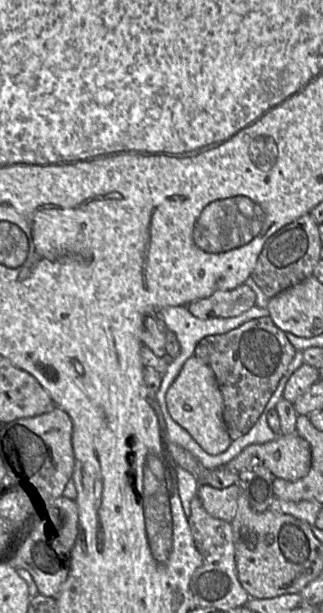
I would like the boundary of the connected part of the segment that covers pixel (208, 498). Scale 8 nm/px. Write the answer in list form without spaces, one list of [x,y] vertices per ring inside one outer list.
[[[237,483],[223,489],[200,485],[196,495],[209,515],[230,523],[236,514],[240,494],[241,487]]]

